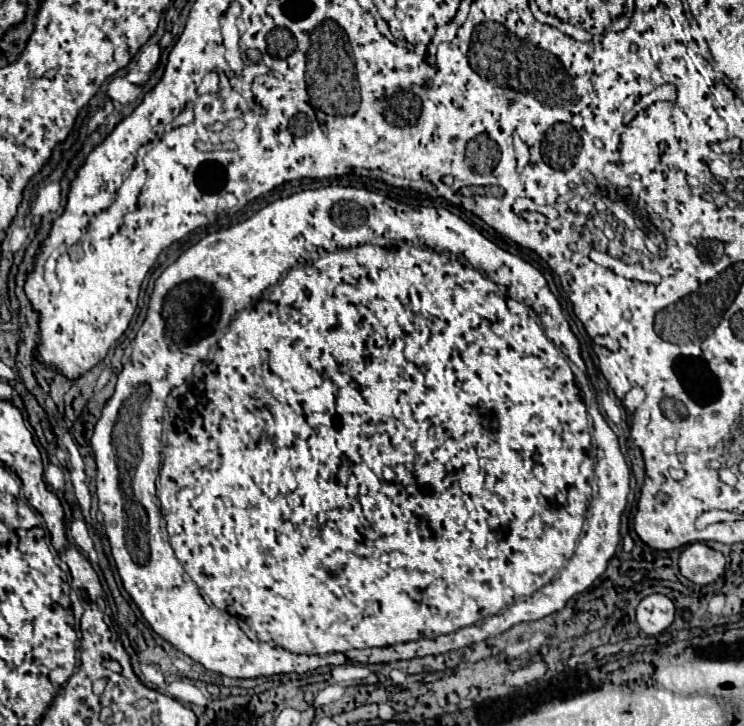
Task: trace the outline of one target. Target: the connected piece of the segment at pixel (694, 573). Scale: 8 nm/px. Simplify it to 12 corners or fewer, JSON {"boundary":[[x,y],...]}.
{"boundary":[[703,542],[679,558],[679,570],[695,584],[711,584],[725,572],[721,552]]}

